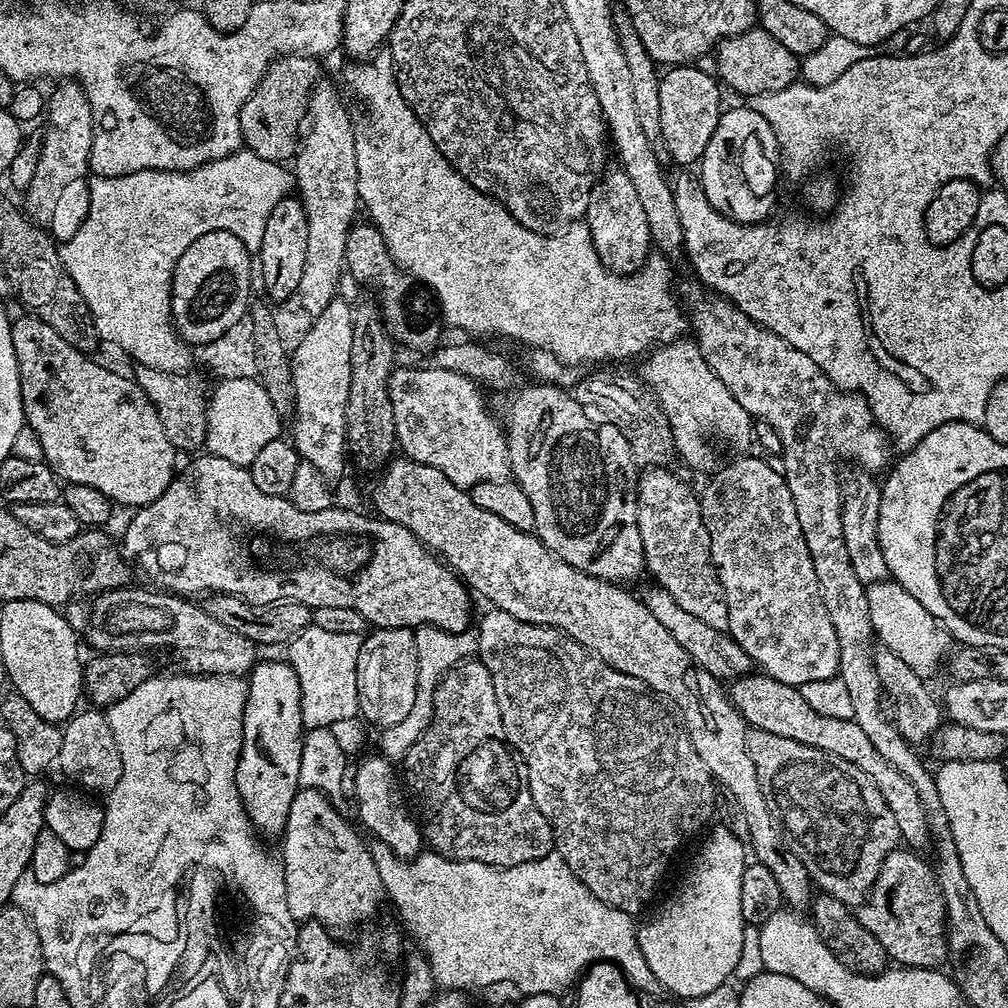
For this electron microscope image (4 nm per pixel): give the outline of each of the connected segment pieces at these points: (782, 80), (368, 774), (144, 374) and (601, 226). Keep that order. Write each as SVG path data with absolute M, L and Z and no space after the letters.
M753 26L748 32L721 40L714 49L716 59L715 75L725 89L733 88L741 98L761 96L774 90L786 90L786 86L797 83L801 75L801 61L778 38L770 38L766 30Z
M368 756L357 766L356 812L360 815L361 822L372 831L371 835L390 846L395 854L406 858L420 855L422 851L420 825L406 803L405 789L398 779L397 769L396 772L392 769L390 761L383 760L380 756Z
M137 363L133 365L133 369L133 380L156 408L156 413L162 420L163 430L166 431L166 436L177 451L184 452L184 450L194 450L198 446L203 447L207 441L208 432L206 388L204 392L203 386L186 372L158 371L156 368Z
M622 170L615 171L609 171L597 181L595 190L591 192L584 222L591 231L591 240L602 266L606 266L611 272L627 274L642 267L650 255L653 242L650 226L646 222L646 210L642 210L634 182L630 182L630 178Z

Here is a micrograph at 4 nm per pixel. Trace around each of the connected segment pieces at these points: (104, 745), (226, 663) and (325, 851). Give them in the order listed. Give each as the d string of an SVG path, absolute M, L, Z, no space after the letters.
M77 711L70 720L63 725L60 737L60 758L58 768L64 771L68 780L73 780L77 789L88 794L101 792L107 794L118 786L122 778L122 758L118 754L118 746L114 742L114 734L108 725L108 717L103 711L92 712Z
M132 587L113 588L95 597L96 621L88 632L88 640L100 648L96 650L152 654L155 648L169 648L180 659L185 673L198 676L243 677L258 663L258 645L210 618L199 603L160 590L147 592Z
M300 788L290 802L290 814L282 833L284 852L282 863L286 874L286 906L297 922L315 922L323 924L329 930L348 928L351 924L360 924L376 912L382 900L382 885L376 863L367 850L366 843L354 829L348 825L341 809L333 804L322 792L316 789Z

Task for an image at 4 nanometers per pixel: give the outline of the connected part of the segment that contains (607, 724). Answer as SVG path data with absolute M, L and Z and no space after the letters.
M492 608L481 618L480 628L478 627L478 658L492 676L504 727L504 740L511 745L526 769L532 801L552 828L555 851L566 862L566 866L570 866L573 874L602 902L629 914L642 911L644 904L650 903L656 896L656 887L668 868L668 856L674 855L687 840L694 839L696 835L699 837L709 827L708 819L712 816L714 781L708 773L706 762L698 758L687 732L678 723L677 717L664 709L665 701L657 693L638 678L614 670L605 660L599 660L593 652L588 652L557 628L522 622L500 608Z

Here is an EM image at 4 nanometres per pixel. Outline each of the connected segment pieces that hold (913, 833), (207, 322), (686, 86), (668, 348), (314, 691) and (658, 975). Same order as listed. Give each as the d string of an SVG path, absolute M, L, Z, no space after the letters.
M749 674L731 681L730 699L749 728L766 730L766 734L779 734L782 738L794 738L794 742L814 746L862 770L862 774L866 774L874 782L886 806L890 806L894 822L898 822L901 841L912 850L924 850L927 844L929 847L930 833L926 810L922 810L922 800L918 798L918 792L904 774L898 774L898 770L894 770L894 766L890 766L890 762L886 762L886 758L882 758L882 754L874 750L874 745L870 738L866 738L862 726L858 726L853 720L826 718L826 714L818 714L818 710L807 705L806 698L802 698L797 685L778 682L763 674Z
M216 228L210 234L202 234L202 238L198 238L194 242L190 242L190 246L186 246L186 254L182 254L182 258L178 258L178 266L174 266L174 274L172 275L172 327L176 330L176 335L189 346L197 344L206 344L214 342L216 338L221 338L233 324L243 318L249 311L248 295L252 292L252 280L254 284L254 256L248 253L248 248L239 240L235 231L226 228Z
M694 64L675 65L667 69L659 84L659 137L663 138L671 158L678 164L695 165L704 155L720 121L719 81Z
M681 338L659 345L643 357L642 363L639 379L656 397L670 422L676 456L684 459L694 471L704 472L716 460L715 454L708 452L708 427L717 428L721 438L732 448L744 448L753 443L752 415L738 406L738 398L726 390L726 382L710 370L695 339Z
M311 624L288 642L286 660L298 676L305 729L329 728L339 720L357 717L357 658L362 640L361 635L335 634Z
M726 827L714 828L703 837L704 845L697 850L684 881L673 890L672 897L644 925L639 925L636 933L642 958L646 958L646 966L650 966L650 974L654 974L657 985L673 992L668 993L673 997L681 996L685 1002L710 994L711 991L717 990L718 986L729 983L733 979L741 953L742 932L745 926L742 918L742 874L750 860L746 855L745 841L734 838L732 831Z

